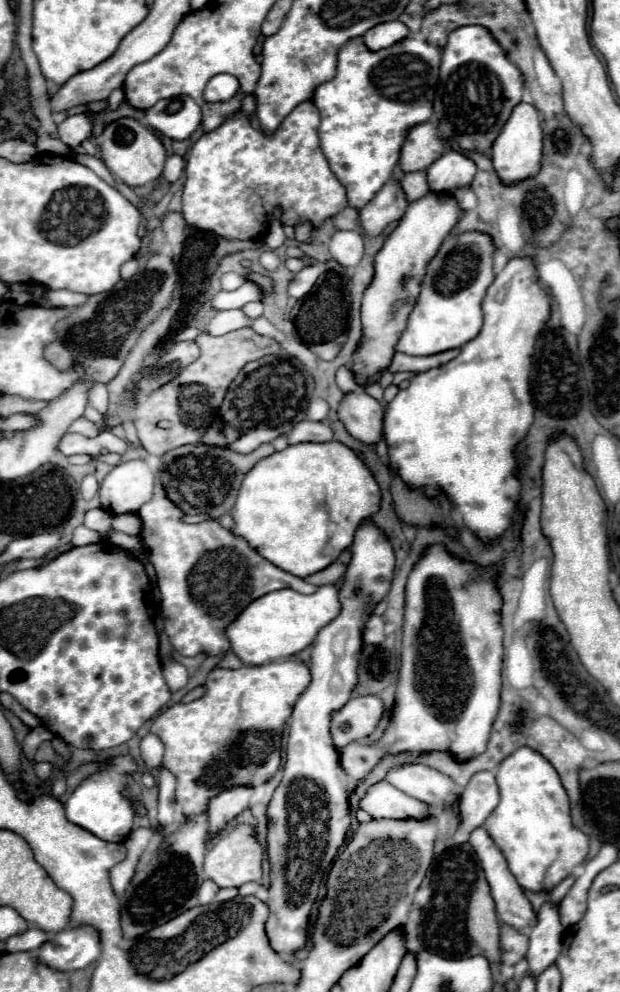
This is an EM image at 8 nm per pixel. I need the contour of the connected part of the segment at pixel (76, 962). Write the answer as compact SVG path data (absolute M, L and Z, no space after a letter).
M73 927L51 935L37 951L37 961L55 971L85 969L101 953L99 933L93 927Z

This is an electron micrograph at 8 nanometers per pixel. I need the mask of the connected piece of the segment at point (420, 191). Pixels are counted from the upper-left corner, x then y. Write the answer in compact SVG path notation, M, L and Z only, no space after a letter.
M425 171L405 173L401 185L403 185L403 191L407 193L409 201L415 201L415 199L429 193L429 183L427 183L427 173Z

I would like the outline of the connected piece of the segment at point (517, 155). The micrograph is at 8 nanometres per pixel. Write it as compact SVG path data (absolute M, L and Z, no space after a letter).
M531 103L515 105L511 117L503 125L501 133L497 135L497 139L495 139L493 147L491 147L491 157L493 157L495 171L507 183L523 181L523 177L531 177L531 175L535 175L539 171L541 149L543 149L543 131L541 131L539 111Z

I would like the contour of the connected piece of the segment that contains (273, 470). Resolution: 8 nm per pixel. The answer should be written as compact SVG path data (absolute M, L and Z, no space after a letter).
M339 441L299 443L289 445L287 449L273 453L271 457L265 457L251 469L251 473L247 473L233 507L233 533L243 537L259 555L263 555L273 565L305 579L329 567L341 555L341 551L353 543L353 535L361 521L371 519L379 511L379 507L381 489L353 449Z

